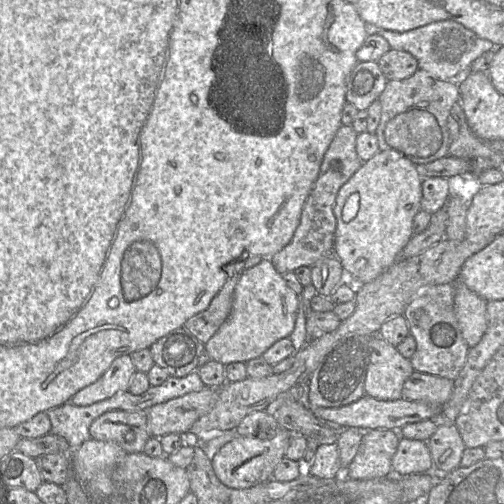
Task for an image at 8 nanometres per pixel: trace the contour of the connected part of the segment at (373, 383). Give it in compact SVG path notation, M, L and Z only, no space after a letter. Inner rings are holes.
M373 335L368 346L369 362L364 381L365 395L378 400L402 398L403 383L414 372L409 359L404 358L393 345L379 335Z

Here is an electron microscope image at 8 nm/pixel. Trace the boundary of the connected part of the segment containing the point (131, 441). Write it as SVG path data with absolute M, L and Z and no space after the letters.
M110 410L97 417L89 426L92 439L113 442L127 453L142 452L145 442L151 438L147 427L146 410Z

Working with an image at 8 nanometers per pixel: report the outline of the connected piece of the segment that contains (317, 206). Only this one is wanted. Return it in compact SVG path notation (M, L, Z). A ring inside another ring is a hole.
M341 125L325 152L318 177L302 207L300 222L291 241L270 257L280 274L293 272L300 266L311 268L320 259L334 254L336 217L333 209L336 196L340 188L363 164L356 153L357 135L351 125Z

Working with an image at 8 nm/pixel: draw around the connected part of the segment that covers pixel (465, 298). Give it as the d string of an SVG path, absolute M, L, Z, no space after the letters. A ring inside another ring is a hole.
M454 284L453 306L461 335L469 348L479 343L487 329L486 304L464 284Z

